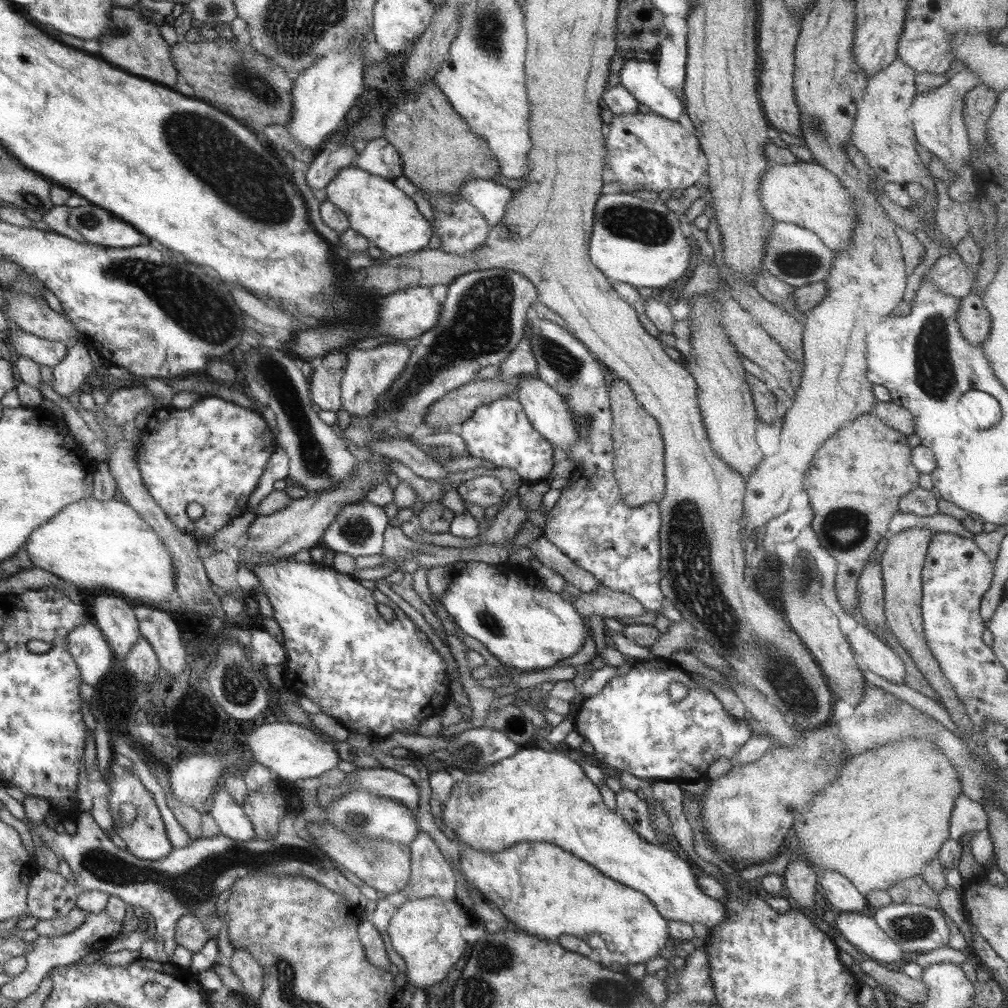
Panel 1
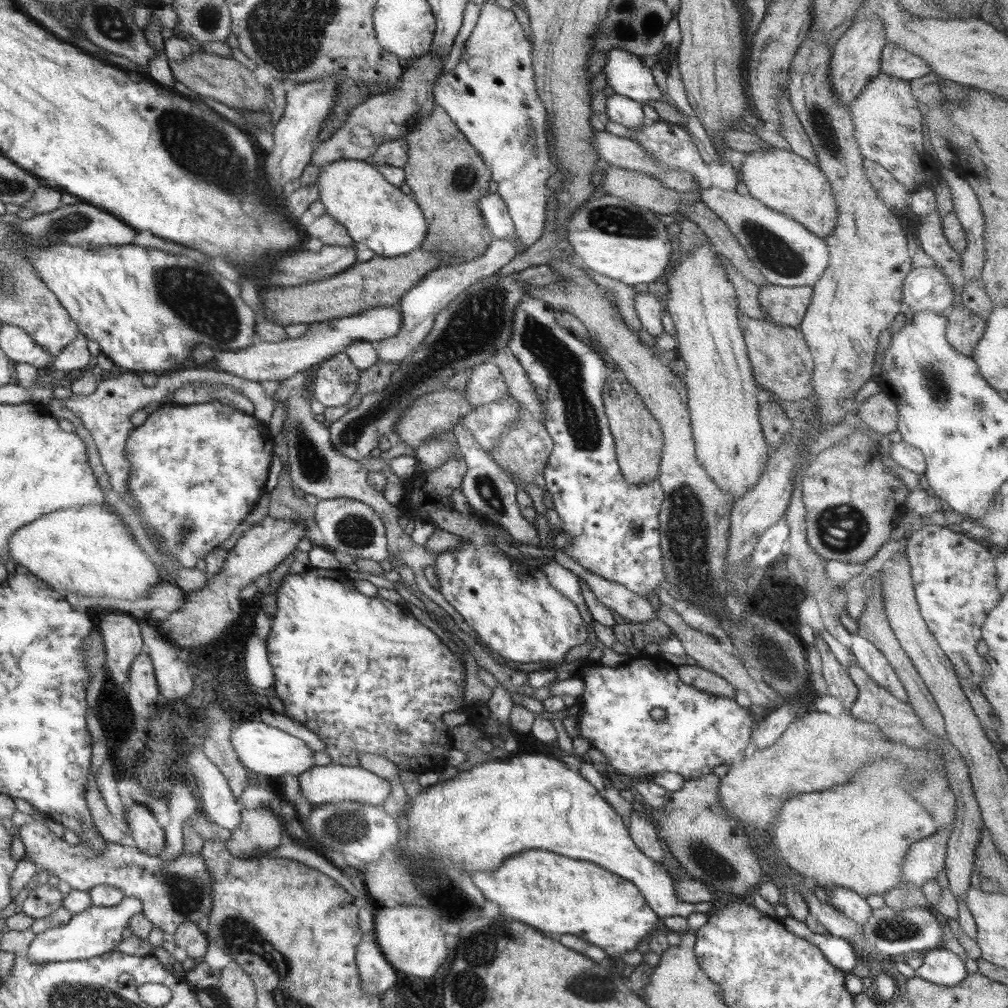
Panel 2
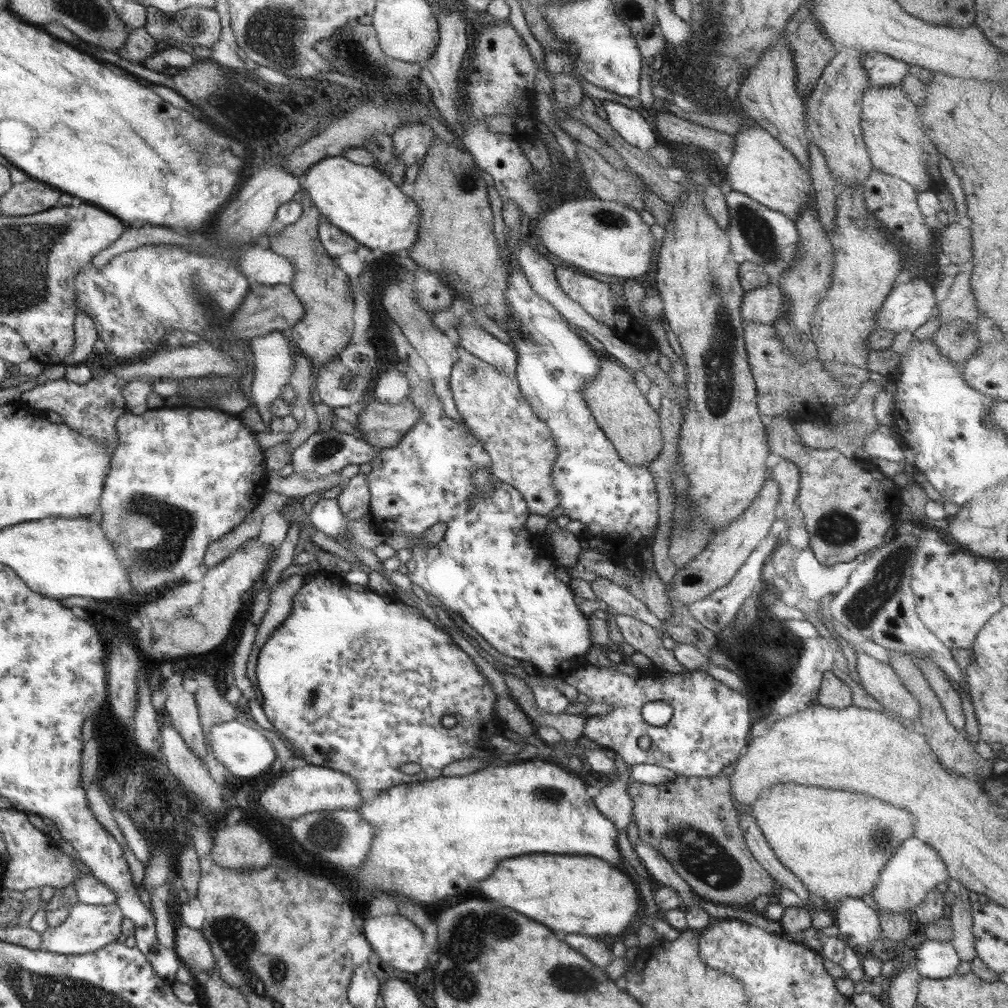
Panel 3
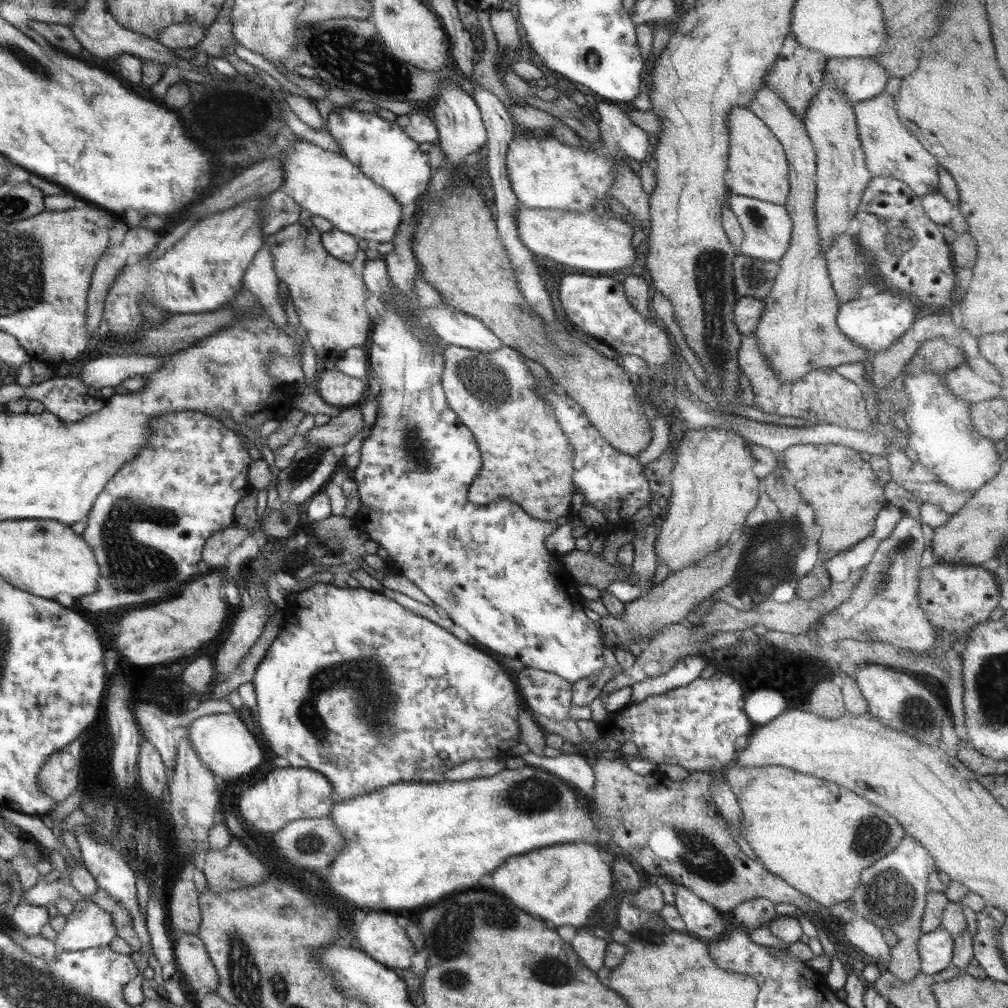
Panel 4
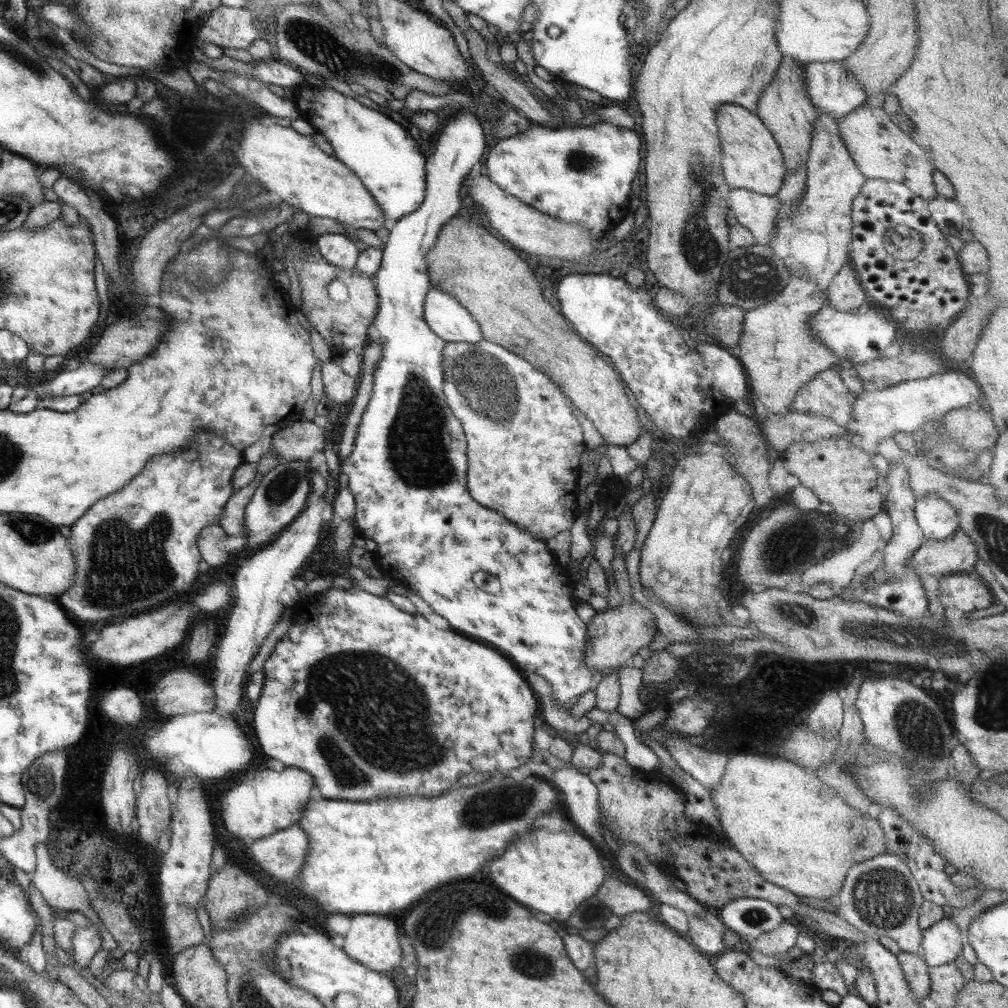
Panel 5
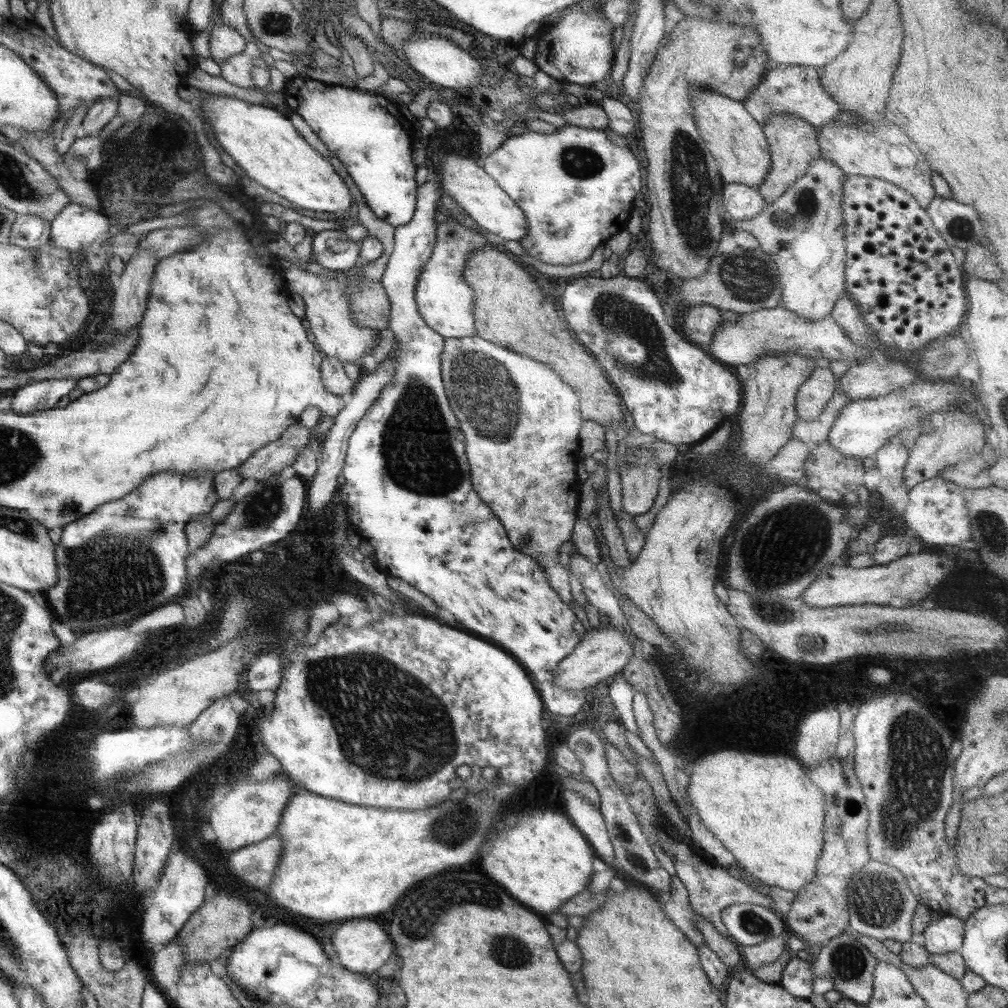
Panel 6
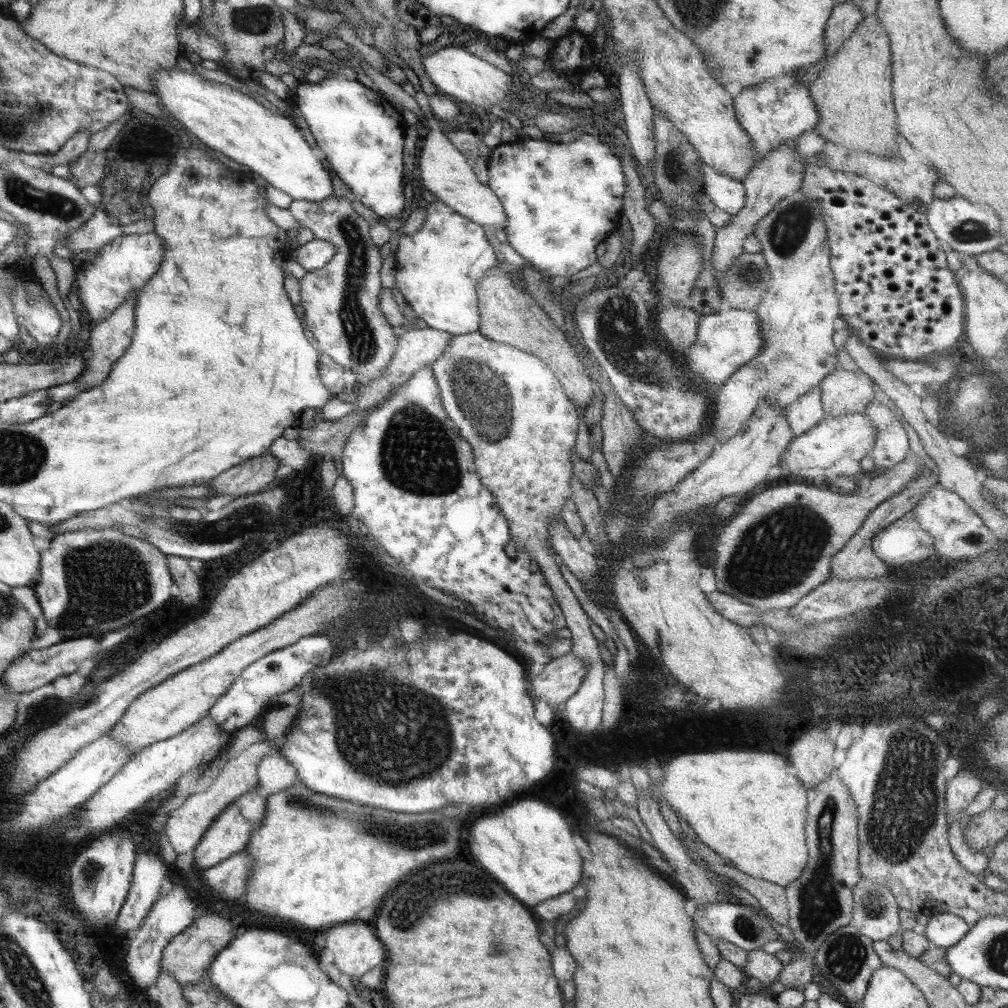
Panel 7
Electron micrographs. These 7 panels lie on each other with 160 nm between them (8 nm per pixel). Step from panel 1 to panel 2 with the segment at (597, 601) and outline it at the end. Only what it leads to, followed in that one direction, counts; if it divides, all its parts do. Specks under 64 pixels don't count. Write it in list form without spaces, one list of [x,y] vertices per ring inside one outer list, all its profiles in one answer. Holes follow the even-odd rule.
[[[557,550],[553,559],[562,567],[568,568],[576,576],[584,578],[584,582],[588,583],[596,598],[606,608],[609,608],[616,617],[632,623],[646,622],[655,617],[654,608],[646,597],[632,592],[622,584],[590,572],[563,550]]]

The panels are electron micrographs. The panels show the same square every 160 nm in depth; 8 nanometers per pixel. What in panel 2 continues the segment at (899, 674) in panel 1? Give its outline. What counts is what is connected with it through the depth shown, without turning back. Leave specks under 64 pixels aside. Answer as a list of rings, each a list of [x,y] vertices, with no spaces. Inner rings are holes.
[[[852,634],[852,654],[856,657],[857,666],[862,668],[878,686],[888,689],[888,692],[902,702],[908,702],[909,696],[900,682],[898,675],[892,669],[888,659],[868,639]]]

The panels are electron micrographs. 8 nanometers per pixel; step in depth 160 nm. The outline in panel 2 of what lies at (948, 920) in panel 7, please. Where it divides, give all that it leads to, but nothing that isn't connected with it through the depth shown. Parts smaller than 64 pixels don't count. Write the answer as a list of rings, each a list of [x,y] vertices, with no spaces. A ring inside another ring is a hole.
[[[940,947],[921,954],[922,965],[917,968],[917,977],[938,986],[958,986],[967,978],[965,961],[955,952]]]

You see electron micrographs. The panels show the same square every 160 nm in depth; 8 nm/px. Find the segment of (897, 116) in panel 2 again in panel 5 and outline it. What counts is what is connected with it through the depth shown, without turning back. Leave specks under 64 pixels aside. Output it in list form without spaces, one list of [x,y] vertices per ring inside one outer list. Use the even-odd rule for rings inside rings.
[[[856,107],[854,112],[837,119],[838,130],[858,170],[868,178],[901,182],[925,201],[939,196],[934,181],[935,168],[928,152],[905,133],[883,107]]]

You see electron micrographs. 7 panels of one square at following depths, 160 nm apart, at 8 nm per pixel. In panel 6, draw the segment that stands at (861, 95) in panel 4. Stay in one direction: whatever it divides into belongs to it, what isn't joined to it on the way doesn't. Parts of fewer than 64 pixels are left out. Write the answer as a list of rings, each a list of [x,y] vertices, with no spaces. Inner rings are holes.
[[[796,65],[775,66],[769,71],[766,70],[763,79],[753,88],[749,97],[743,100],[744,106],[760,126],[774,114],[789,114],[818,128],[834,123],[839,118],[840,105],[822,88],[820,71],[821,67]]]

